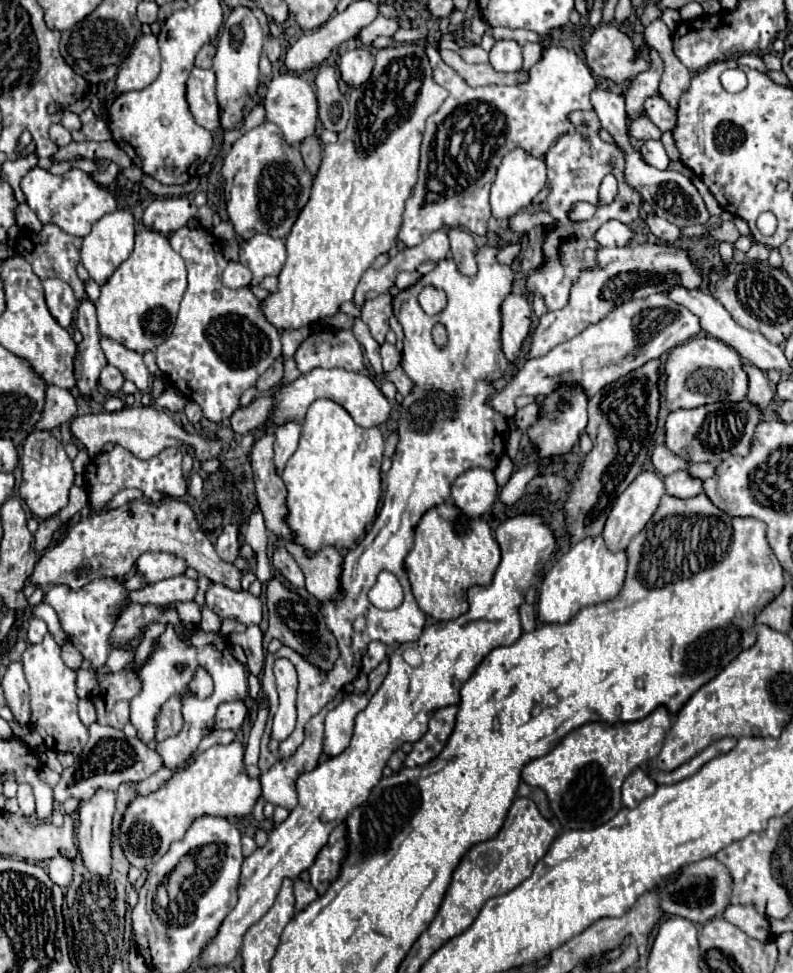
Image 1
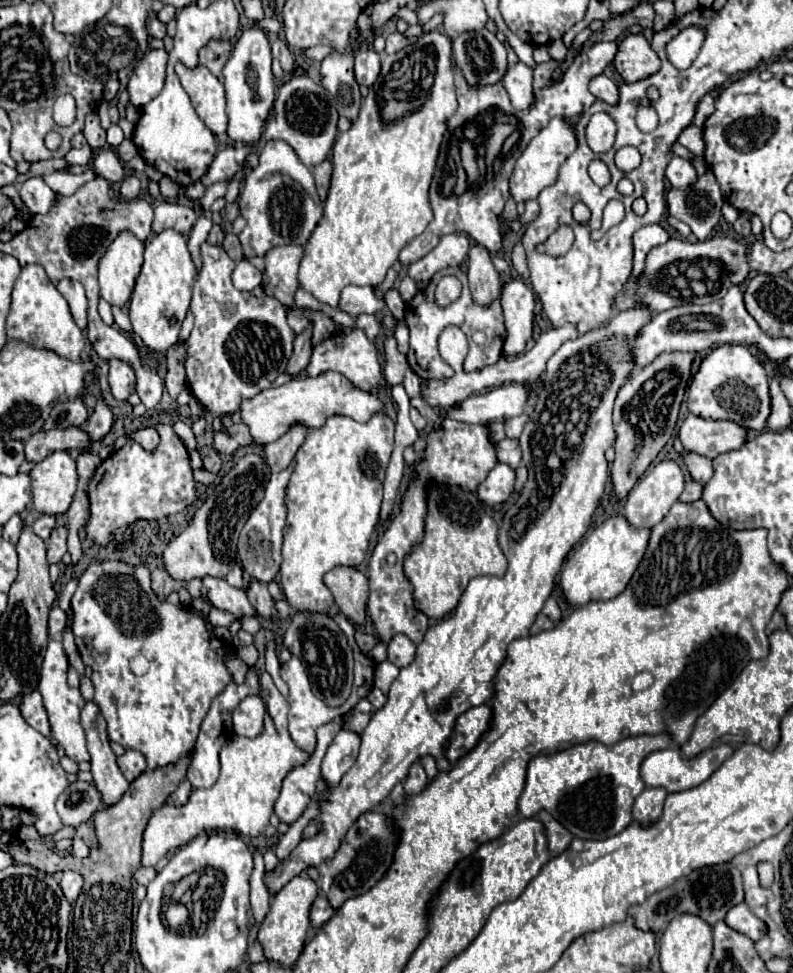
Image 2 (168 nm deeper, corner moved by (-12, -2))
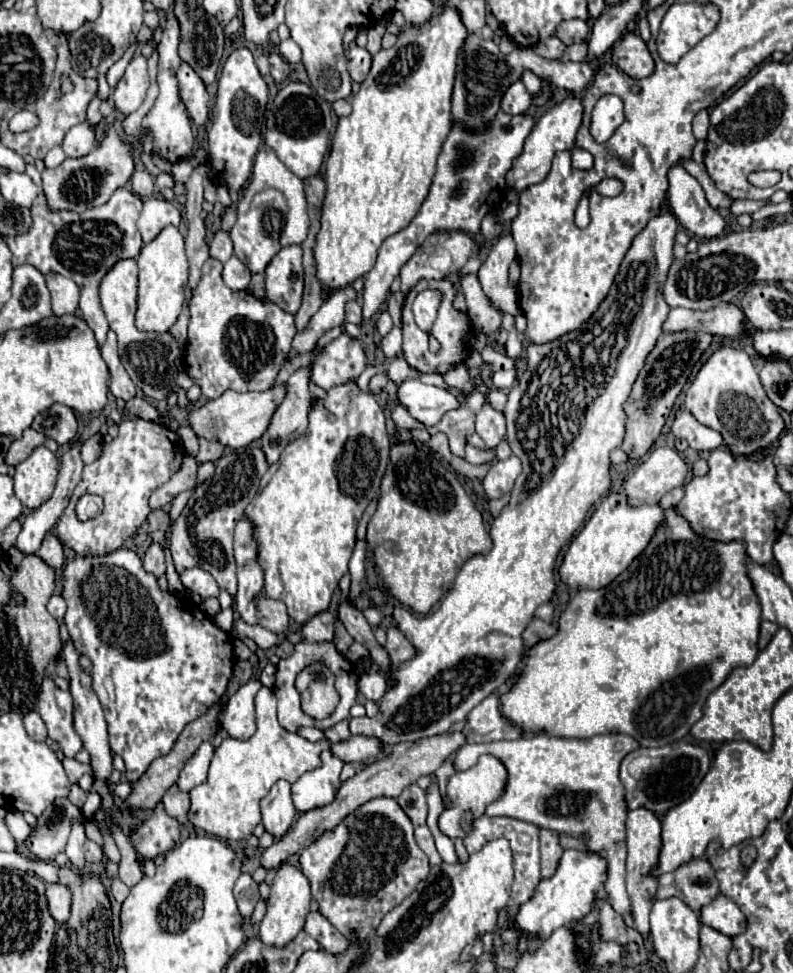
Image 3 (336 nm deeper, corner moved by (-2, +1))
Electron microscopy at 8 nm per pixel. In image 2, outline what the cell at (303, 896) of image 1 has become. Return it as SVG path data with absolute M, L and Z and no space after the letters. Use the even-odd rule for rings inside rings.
M316 897L314 905L312 905L312 911L310 911L310 921L312 921L314 931L318 933L332 915L334 915L334 909L330 907L328 899L326 897Z

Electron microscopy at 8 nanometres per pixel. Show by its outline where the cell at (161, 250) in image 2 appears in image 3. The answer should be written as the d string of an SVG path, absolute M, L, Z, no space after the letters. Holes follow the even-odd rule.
M166 226L152 242L142 246L138 262L138 308L136 326L142 332L168 332L184 306L184 286L188 282L188 260L184 238L174 226Z

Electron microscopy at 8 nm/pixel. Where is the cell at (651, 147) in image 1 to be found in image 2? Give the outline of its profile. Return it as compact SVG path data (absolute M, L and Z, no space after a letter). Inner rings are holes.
M672 157L672 161L666 167L666 179L674 189L688 189L692 183L698 181L698 175L690 161L682 157Z

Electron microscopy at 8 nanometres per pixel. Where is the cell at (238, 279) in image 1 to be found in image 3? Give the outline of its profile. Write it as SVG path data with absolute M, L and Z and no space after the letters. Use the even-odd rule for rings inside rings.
M232 256L222 270L222 280L226 282L228 288L232 290L244 290L248 288L250 282L250 270L246 268L246 264L242 260L238 260L236 256Z

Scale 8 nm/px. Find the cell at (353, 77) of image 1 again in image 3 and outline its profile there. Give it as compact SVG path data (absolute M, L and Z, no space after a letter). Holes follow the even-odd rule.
M356 44L348 48L348 72L354 82L362 82L368 76L370 62L372 62L372 56L368 50L358 48Z

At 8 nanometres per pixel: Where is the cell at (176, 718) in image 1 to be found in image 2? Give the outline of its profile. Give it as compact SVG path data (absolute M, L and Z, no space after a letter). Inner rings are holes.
M94 561L86 567L86 571L82 573L80 577L80 583L78 583L78 589L72 597L72 609L74 609L74 625L72 625L72 631L74 631L74 637L76 637L76 647L78 647L78 653L82 657L82 661L86 665L92 667L92 683L94 683L94 701L98 703L106 723L108 723L108 735L114 743L120 743L122 747L126 749L134 749L134 751L140 751L144 757L146 757L146 763L148 763L148 771L154 771L158 767L164 767L164 765L170 765L170 763L176 763L180 757L184 757L184 753L190 753L190 749L196 745L196 737L198 737L198 731L200 731L200 725L210 709L210 703L212 699L222 693L226 689L226 685L232 681L232 675L226 667L226 655L234 651L232 643L224 643L214 629L208 627L208 619L198 615L196 611L184 607L184 605L172 605L168 601L162 601L158 599L158 595L152 591L150 587L150 571L148 567L144 565L128 565L128 563L122 563L122 561Z

